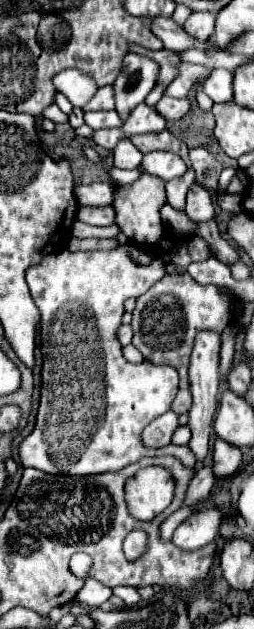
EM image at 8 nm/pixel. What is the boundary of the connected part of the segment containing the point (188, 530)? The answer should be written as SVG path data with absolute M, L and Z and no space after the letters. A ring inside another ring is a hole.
M217 509L197 511L189 515L173 533L173 545L181 547L183 551L193 551L199 547L209 545L219 529L221 513Z

